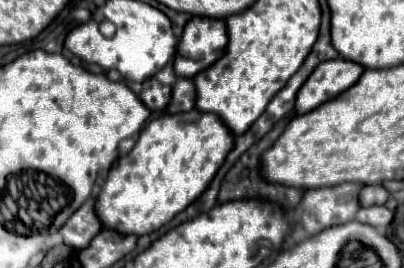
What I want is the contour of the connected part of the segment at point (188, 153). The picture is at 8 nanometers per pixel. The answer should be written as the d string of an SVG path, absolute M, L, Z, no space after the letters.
M192 109L188 113L162 113L158 119L150 121L142 129L134 149L118 159L118 167L110 169L106 183L98 195L96 213L104 227L118 229L120 233L144 235L160 229L164 223L172 221L180 211L194 203L210 185L220 165L226 161L228 153L234 149L232 131L214 113L202 113Z

